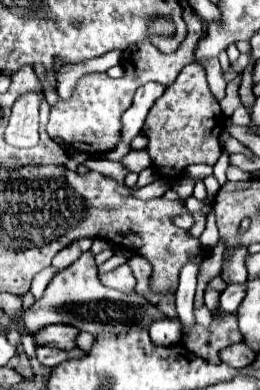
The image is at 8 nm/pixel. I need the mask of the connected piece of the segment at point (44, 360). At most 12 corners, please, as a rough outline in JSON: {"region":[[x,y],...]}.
{"region":[[37,348],[37,360],[43,366],[55,368],[65,360],[79,360],[85,352],[73,348],[69,352]]}

